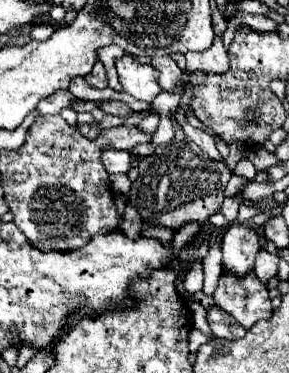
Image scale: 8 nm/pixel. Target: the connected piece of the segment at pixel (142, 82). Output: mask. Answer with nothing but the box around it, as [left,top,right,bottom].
[115,54,161,102]

